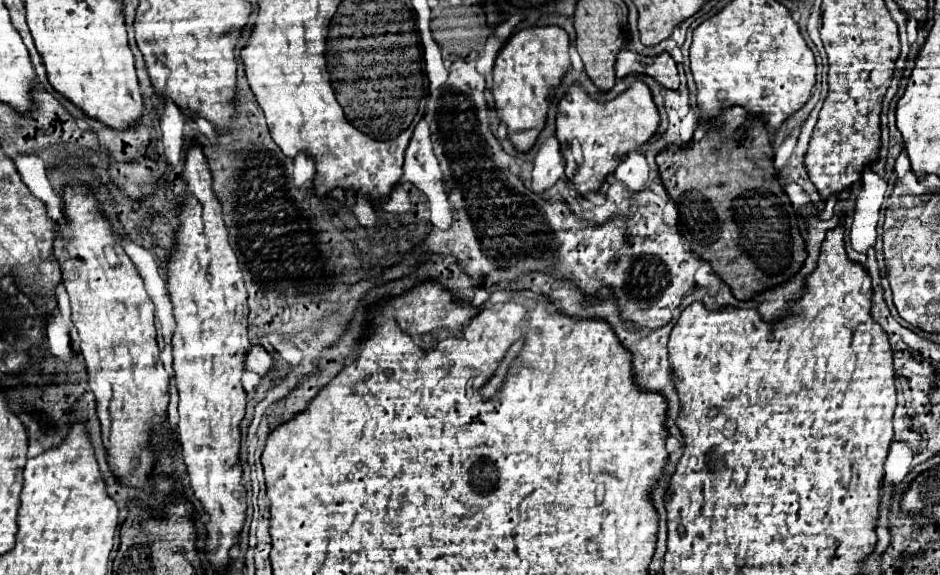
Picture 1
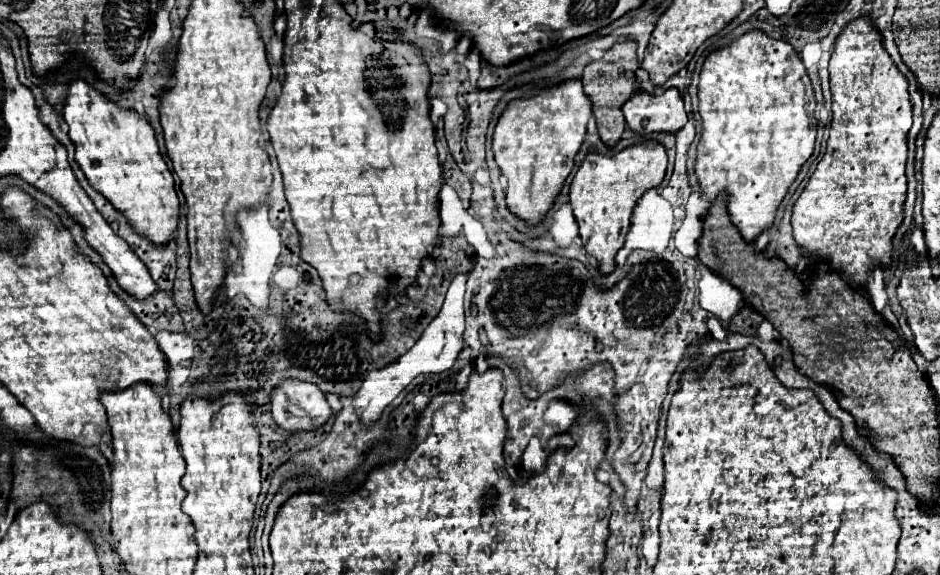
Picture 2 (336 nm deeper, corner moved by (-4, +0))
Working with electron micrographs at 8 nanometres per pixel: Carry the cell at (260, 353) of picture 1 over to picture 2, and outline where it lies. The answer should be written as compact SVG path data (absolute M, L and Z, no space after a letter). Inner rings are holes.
M283 379L271 391L271 413L279 427L293 433L323 425L331 415L331 407L317 385L299 379Z

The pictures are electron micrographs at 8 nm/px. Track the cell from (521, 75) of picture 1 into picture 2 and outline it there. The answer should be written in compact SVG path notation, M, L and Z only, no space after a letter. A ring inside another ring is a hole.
M567 79L553 89L541 89L533 97L507 103L493 133L493 153L501 173L507 177L507 205L517 217L539 223L549 211L573 169L573 159L585 139L589 117L591 99L581 79Z

